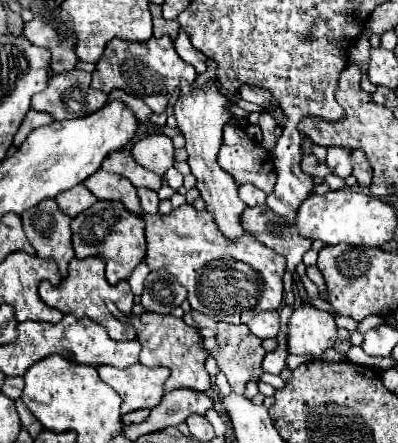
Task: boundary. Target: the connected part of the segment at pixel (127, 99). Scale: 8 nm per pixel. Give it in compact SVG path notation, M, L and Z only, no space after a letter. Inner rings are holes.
M113 89L113 91L109 93L109 101L115 101L115 99L127 103L127 105L133 109L133 113L137 115L137 119L139 119L141 123L145 123L145 121L151 117L151 113L153 113L151 107L145 105L139 97L133 97L133 95L129 95L129 93L121 91L121 89Z

